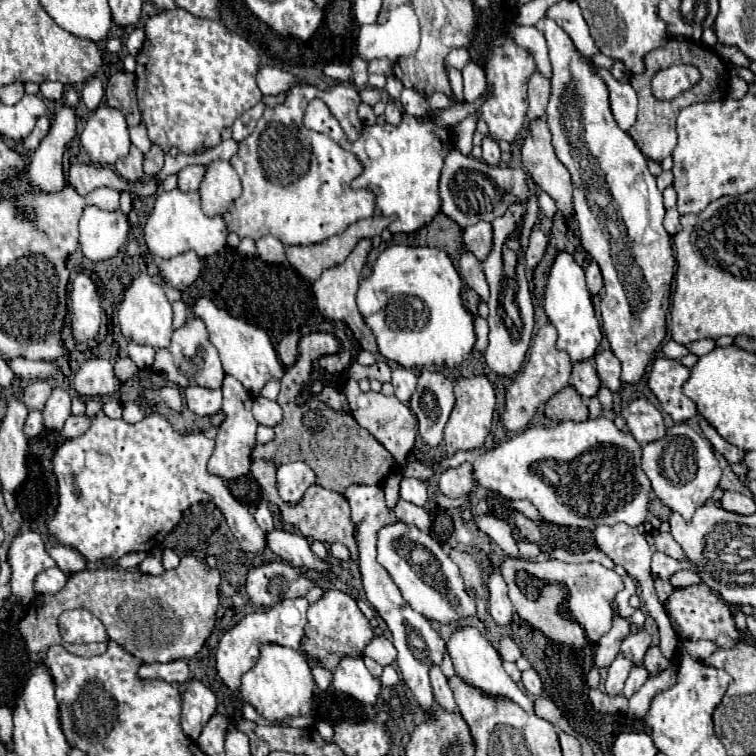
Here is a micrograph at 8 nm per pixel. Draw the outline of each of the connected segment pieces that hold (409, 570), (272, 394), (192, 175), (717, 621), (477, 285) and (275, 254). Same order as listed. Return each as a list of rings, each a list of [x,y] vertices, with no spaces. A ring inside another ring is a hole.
[[[395,522],[377,532],[377,562],[389,572],[403,598],[413,610],[437,622],[461,622],[475,614],[475,600],[465,592],[457,564],[443,552],[441,544],[427,532],[405,522]]]
[[[271,378],[271,380],[261,388],[259,396],[267,398],[267,400],[277,400],[279,390],[281,390],[281,380],[279,380],[279,378]]]
[[[185,166],[181,172],[179,172],[179,190],[199,190],[199,184],[201,180],[205,178],[205,172],[207,172],[207,166]]]
[[[693,584],[687,588],[675,588],[673,594],[665,602],[667,616],[671,620],[671,626],[675,634],[681,640],[697,642],[697,640],[711,640],[717,644],[717,648],[733,648],[737,642],[741,642],[741,632],[735,626],[735,618],[729,610],[729,606],[711,592],[707,584]]]
[[[463,252],[461,260],[459,260],[459,274],[463,276],[463,280],[467,282],[469,288],[473,288],[483,302],[489,300],[489,286],[485,282],[485,274],[481,268],[481,262],[477,262],[477,258],[473,258],[473,254]]]
[[[263,236],[257,240],[257,254],[261,260],[271,264],[285,262],[285,244],[275,236]]]

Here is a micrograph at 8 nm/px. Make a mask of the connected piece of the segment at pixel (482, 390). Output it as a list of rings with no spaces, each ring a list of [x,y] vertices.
[[[469,376],[459,378],[455,384],[455,408],[451,412],[451,418],[445,426],[445,446],[447,454],[455,454],[459,450],[473,450],[481,448],[485,442],[485,436],[491,430],[493,424],[493,412],[495,412],[495,390],[491,382],[485,376]]]

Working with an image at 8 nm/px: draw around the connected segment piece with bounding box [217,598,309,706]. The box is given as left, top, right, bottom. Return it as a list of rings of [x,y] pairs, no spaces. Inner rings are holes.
[[[295,598],[295,600],[281,600],[279,604],[263,610],[263,612],[253,612],[243,616],[235,626],[231,626],[223,638],[219,640],[217,646],[217,672],[221,680],[227,684],[229,694],[231,694],[231,704],[235,706],[241,702],[241,676],[247,672],[253,662],[257,662],[257,646],[261,642],[277,642],[289,648],[299,650],[305,624],[307,624],[307,608],[309,602],[305,598]]]

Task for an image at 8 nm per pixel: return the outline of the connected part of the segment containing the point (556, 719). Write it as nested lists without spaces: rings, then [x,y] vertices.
[[[539,696],[535,700],[535,714],[547,722],[551,722],[553,726],[557,726],[559,730],[565,730],[565,732],[573,732],[571,730],[571,724],[565,720],[565,716],[561,714],[561,710],[557,708],[557,704],[547,698],[547,696]]]

